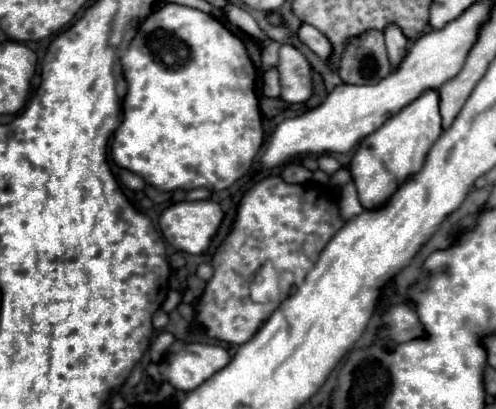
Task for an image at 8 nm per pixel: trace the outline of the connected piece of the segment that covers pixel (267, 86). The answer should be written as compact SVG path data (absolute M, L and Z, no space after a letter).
M270 68L264 74L264 96L268 98L280 98L280 78L278 78L278 70Z

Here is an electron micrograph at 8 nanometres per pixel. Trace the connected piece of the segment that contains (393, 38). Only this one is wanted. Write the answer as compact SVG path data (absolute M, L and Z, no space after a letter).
M390 24L386 30L384 30L384 36L386 36L386 50L388 50L388 60L390 60L390 66L394 70L394 64L398 64L398 60L402 60L402 56L406 56L406 38L404 34L400 32L398 26Z

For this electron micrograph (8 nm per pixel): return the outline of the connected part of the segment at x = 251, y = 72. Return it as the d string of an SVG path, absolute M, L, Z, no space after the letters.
M168 2L164 8L152 12L140 26L138 36L132 40L130 48L126 50L124 58L122 58L122 68L124 68L124 76L128 80L128 94L124 98L124 122L120 124L120 128L114 132L114 140L112 140L112 160L116 162L116 166L126 168L138 176L142 176L148 184L160 188L160 190L176 190L176 188L184 188L184 190L192 190L192 188L210 188L210 190L226 190L230 188L238 178L242 178L254 156L260 152L262 142L264 142L264 134L262 134L262 114L258 108L257 96L257 69L248 54L246 44L232 34L218 18L214 18L212 14L206 14L202 10L196 8L188 8L188 6L180 6L180 4L172 4Z

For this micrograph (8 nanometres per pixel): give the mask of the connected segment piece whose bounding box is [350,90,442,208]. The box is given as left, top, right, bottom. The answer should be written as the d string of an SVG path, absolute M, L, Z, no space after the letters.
M428 90L390 120L386 120L376 132L366 136L350 162L350 172L360 204L364 208L378 208L382 200L390 200L390 196L394 196L394 188L398 188L398 184L402 184L410 172L418 172L418 168L422 168L422 160L426 160L426 148L430 148L430 144L434 144L440 134L438 92Z

